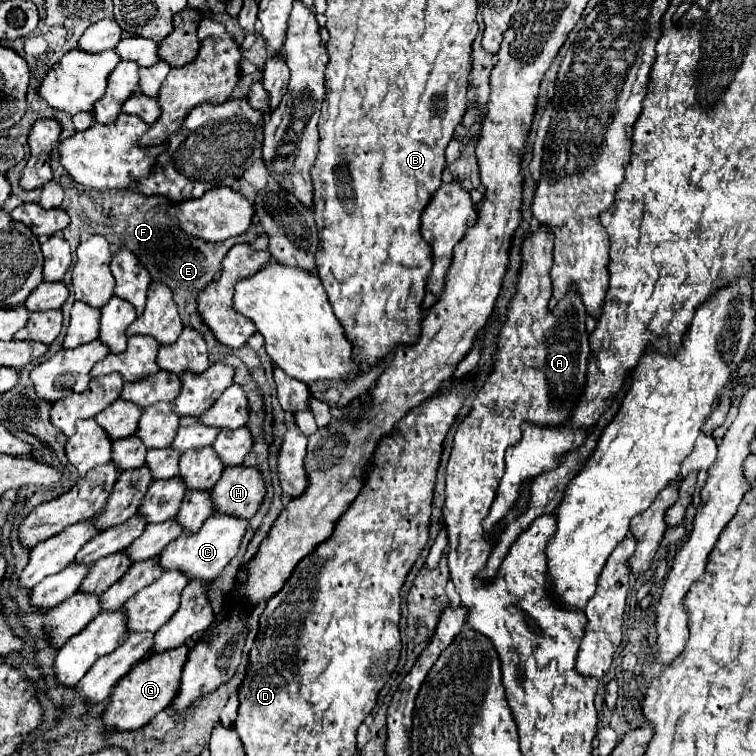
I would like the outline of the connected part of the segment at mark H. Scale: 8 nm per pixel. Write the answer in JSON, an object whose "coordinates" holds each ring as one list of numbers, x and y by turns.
{"coordinates":[[226,467,212,489,214,511,250,519,258,511,264,493,266,487,256,467]]}

